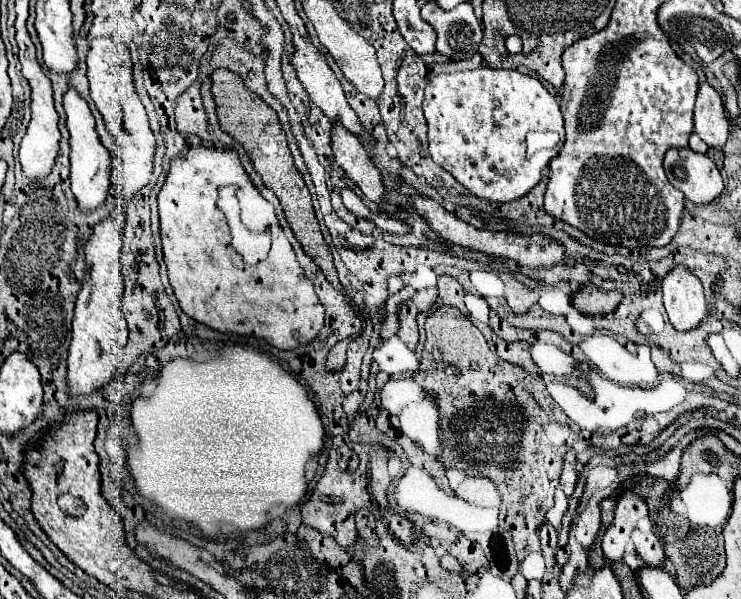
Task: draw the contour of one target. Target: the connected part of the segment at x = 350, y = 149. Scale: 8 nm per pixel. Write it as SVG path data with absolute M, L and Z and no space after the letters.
M338 122L332 128L332 150L336 156L336 162L344 168L350 180L354 180L364 196L372 202L380 202L384 198L384 186L382 176L372 164L368 152L364 150L358 136L344 130Z

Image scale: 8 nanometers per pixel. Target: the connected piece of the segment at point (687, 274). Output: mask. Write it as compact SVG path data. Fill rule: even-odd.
M676 266L666 274L662 290L668 318L676 330L692 330L706 316L708 306L702 282L690 270L684 270L684 266Z

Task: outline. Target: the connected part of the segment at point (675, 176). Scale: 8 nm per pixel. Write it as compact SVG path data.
M692 148L668 150L664 156L664 170L670 184L692 204L708 204L724 190L724 180L714 160Z

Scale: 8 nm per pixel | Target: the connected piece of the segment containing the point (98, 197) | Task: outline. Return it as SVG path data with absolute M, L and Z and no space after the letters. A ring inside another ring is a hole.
M68 90L64 94L64 110L68 116L68 130L70 130L70 182L72 182L72 192L76 196L78 208L82 212L94 212L98 206L104 204L108 190L110 190L110 154L102 146L96 128L94 128L94 116L88 110L86 102L78 96L78 92Z

